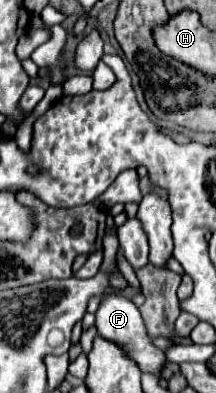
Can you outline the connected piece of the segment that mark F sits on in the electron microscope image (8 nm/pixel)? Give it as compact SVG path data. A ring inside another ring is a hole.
M115 290L105 292L101 298L101 304L97 308L97 314L95 314L95 326L97 326L99 336L113 340L125 348L129 352L129 356L139 364L141 372L151 372L151 374L159 376L159 370L165 364L165 354L151 344L151 338L147 336L139 308L129 298L125 298L121 292L115 292Z

